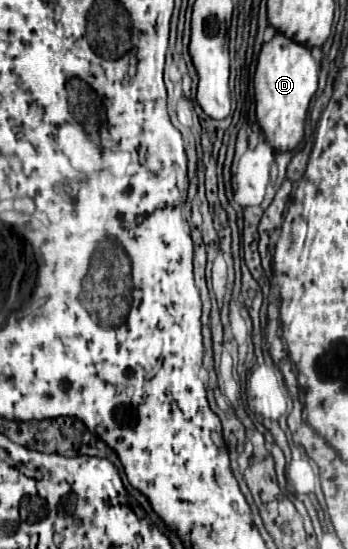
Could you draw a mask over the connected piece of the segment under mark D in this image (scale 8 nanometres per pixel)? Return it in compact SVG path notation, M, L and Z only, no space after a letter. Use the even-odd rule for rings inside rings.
M277 33L263 45L255 71L255 111L257 123L267 143L273 143L273 151L295 149L305 133L305 117L311 97L317 91L319 63L311 57L311 51L303 45Z

